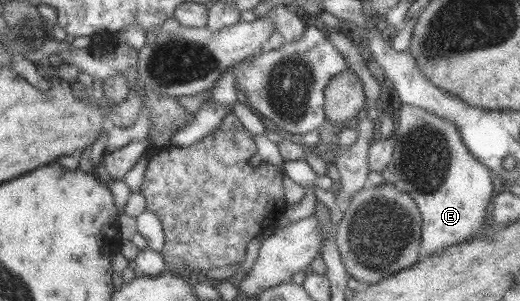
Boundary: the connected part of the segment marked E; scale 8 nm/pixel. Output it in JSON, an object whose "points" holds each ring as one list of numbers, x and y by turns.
{"points":[[395,103,395,132,392,132,393,152,389,164,393,166,399,180,393,186,397,191,407,193,415,202,422,219,421,225,421,255,432,256,443,248,460,244,481,230,487,205,491,201,493,184,489,178,489,170,473,155,461,141,458,128,445,119,429,113,417,106]]}

